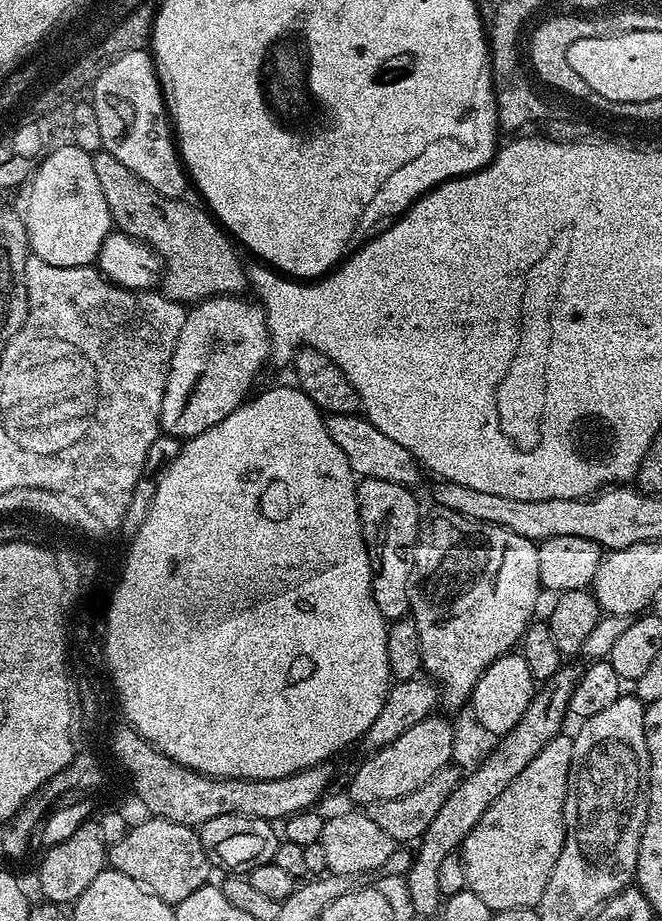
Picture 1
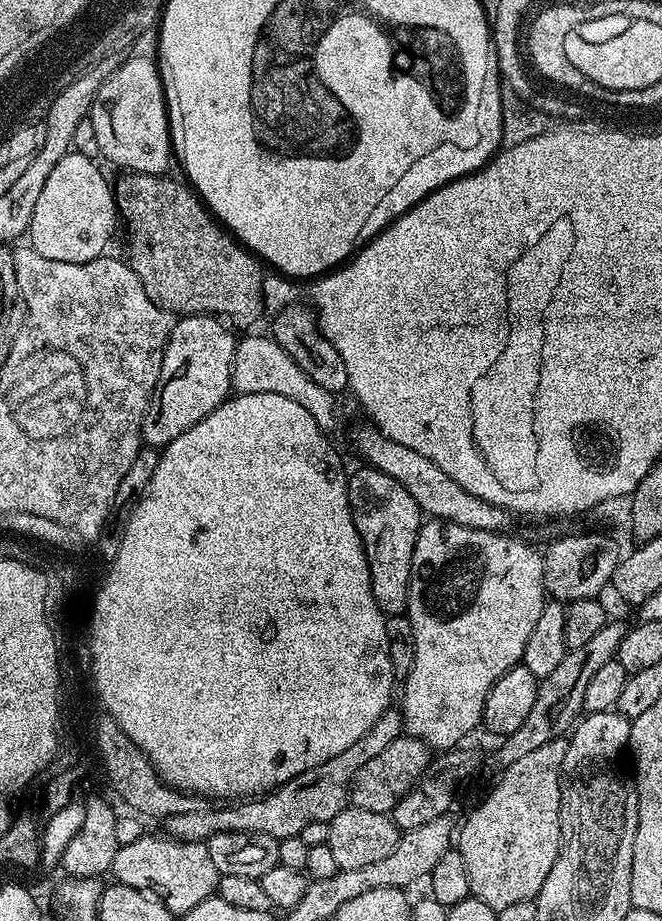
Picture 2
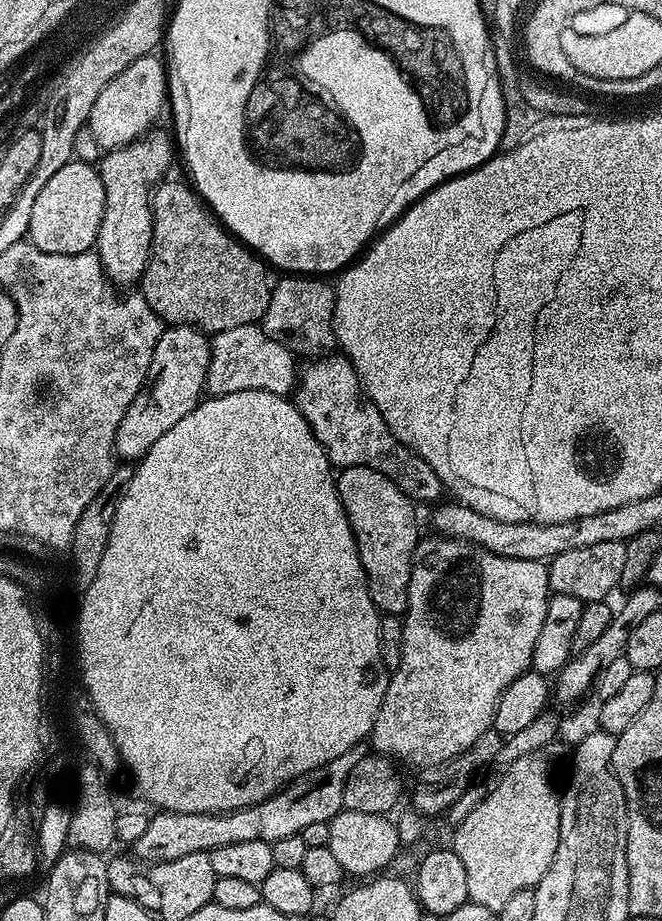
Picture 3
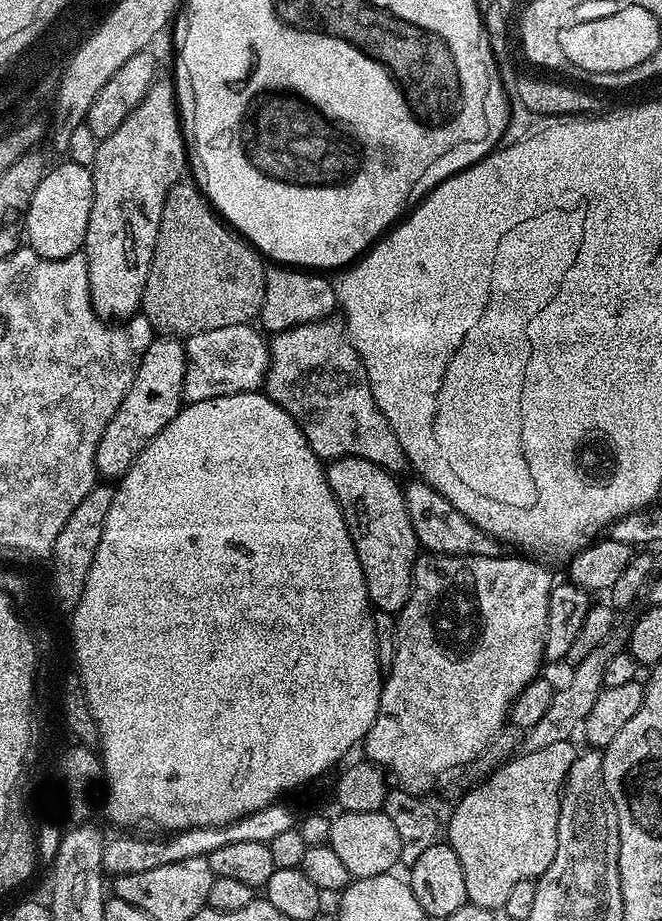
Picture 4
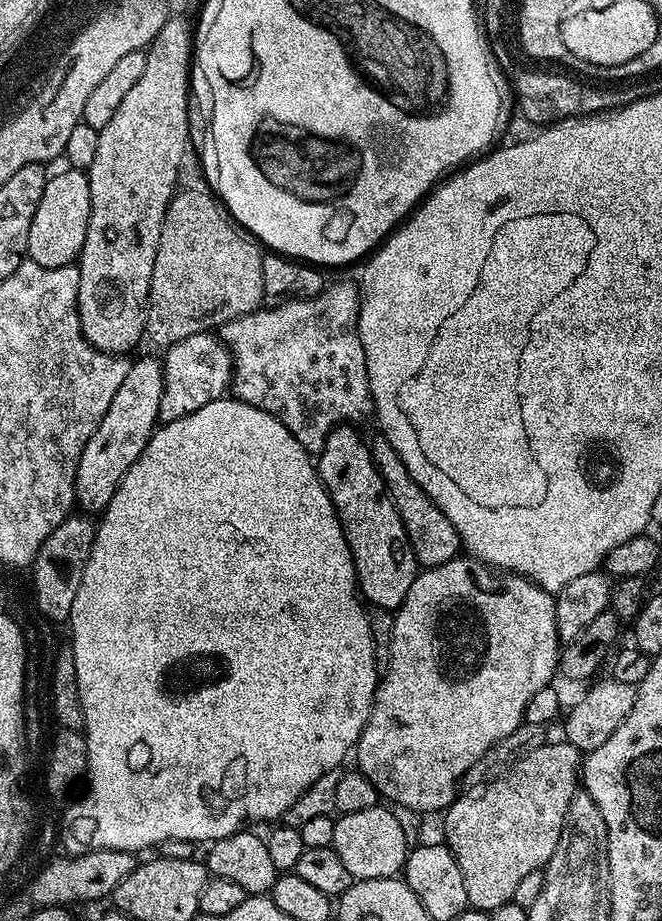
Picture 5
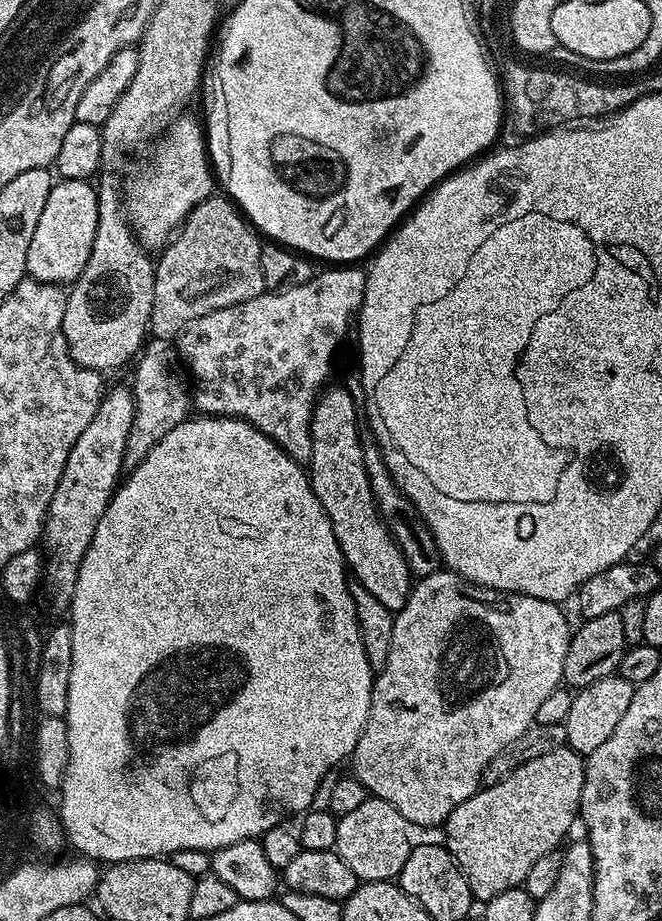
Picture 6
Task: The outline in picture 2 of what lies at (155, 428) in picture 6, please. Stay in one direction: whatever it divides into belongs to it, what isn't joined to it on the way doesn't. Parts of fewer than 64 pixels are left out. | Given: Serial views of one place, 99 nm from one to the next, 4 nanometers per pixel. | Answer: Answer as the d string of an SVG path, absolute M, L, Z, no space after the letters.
M271 335L243 336L236 342L236 353L232 359L232 392L245 396L246 394L282 394L290 398L290 402L298 402L318 422L318 426L326 434L333 434L344 424L344 416L340 413L340 406L336 402L337 397L331 392L322 390L314 378L310 378L302 366L298 366L296 359Z

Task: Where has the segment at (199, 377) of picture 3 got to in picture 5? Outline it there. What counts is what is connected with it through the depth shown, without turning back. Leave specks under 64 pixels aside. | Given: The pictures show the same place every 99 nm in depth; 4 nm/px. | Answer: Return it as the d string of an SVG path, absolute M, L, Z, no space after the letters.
M144 356L129 363L126 379L122 386L118 386L118 394L114 394L110 410L106 410L102 422L98 422L98 430L90 434L90 442L86 442L86 450L82 450L82 458L78 462L76 504L84 507L81 509L85 513L103 513L110 498L114 498L126 470L134 466L141 450L147 446L160 420L163 389L164 365L157 357L155 360L152 356Z

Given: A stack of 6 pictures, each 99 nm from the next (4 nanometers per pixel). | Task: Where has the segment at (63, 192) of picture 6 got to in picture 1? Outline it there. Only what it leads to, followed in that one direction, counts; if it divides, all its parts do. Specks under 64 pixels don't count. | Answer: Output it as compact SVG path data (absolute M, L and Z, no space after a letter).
M65 142L61 148L47 153L36 167L27 185L29 198L22 204L24 225L28 231L28 246L31 255L50 262L50 266L82 268L91 265L100 255L102 242L113 231L112 215L106 206L102 186L98 186L98 174L94 174L93 153L82 150L78 145Z

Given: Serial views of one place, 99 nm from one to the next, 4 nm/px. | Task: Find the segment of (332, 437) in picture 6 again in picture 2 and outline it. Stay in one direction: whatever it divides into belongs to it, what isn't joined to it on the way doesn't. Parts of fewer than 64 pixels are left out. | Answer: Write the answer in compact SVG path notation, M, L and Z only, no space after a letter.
M360 466L348 478L348 501L354 518L354 526L362 538L364 553L368 559L368 565L372 571L372 589L374 590L374 602L378 602L381 612L385 617L401 615L408 606L408 587L412 577L412 555L414 554L414 542L420 533L422 513L420 508L410 498L410 494L390 474L382 474L377 468Z

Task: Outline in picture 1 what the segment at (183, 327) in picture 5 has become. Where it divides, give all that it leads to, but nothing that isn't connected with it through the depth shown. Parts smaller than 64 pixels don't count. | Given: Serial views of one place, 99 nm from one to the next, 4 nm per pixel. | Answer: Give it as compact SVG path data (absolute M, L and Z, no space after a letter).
M101 150L95 153L92 161L94 174L98 174L98 186L102 186L106 206L112 215L113 225L126 235L141 240L156 253L162 265L164 295L177 300L179 304L191 306L212 296L235 296L243 293L243 288L249 287L246 264L240 261L240 256L236 253L237 245L230 239L229 233L203 207L195 208L194 205L187 204L187 199L184 198L158 194L158 190L142 182L142 178L138 178L130 170L126 170L126 166L122 166L122 162L118 162L118 158L114 158L108 152Z

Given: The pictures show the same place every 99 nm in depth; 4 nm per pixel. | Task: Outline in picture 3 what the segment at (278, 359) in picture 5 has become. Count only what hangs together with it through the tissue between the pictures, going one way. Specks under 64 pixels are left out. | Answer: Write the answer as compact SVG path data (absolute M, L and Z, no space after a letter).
M324 354L305 363L308 365L299 369L294 389L296 409L302 418L306 418L322 450L326 450L328 461L337 469L366 466L370 470L378 470L378 474L386 474L386 478L394 481L409 500L421 505L439 501L446 489L438 474L434 474L430 462L394 438L390 426L386 426L382 414L378 414L378 406L374 406L365 396L364 385L348 357L343 354L332 355Z

